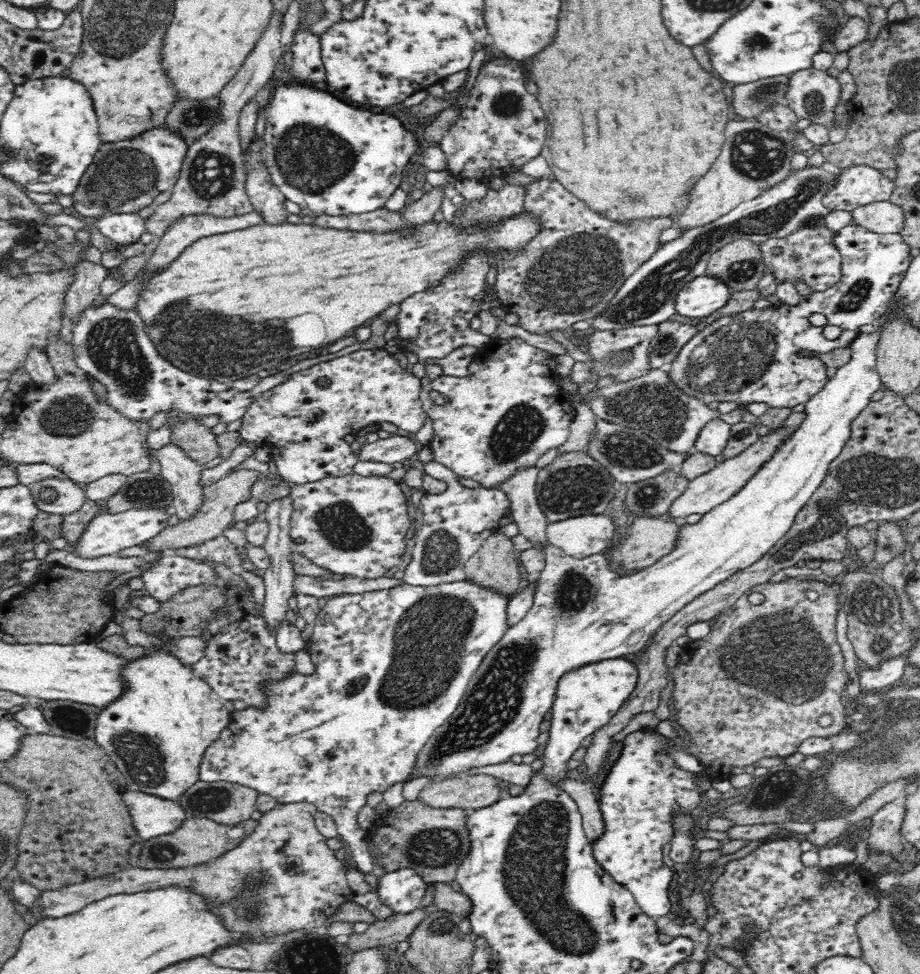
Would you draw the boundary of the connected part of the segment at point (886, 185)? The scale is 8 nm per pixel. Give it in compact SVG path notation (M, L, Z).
M858 165L843 169L835 185L821 199L830 211L852 212L870 202L889 200L894 189L895 182L888 180L882 174L882 169Z

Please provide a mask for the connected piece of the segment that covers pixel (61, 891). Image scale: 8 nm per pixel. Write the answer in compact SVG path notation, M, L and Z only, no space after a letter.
M279 803L272 811L263 814L255 831L235 849L204 865L152 870L129 865L121 871L108 873L82 883L65 885L58 889L44 889L38 898L27 906L26 920L30 922L26 924L31 927L38 921L62 919L107 896L142 892L142 890L156 889L160 886L191 884L204 896L219 897L219 900L228 902L228 908L224 908L224 916L228 916L228 926L236 928L236 932L282 933L305 930L307 933L314 933L322 931L327 918L338 912L342 904L353 900L353 891L348 885L348 873L344 863L334 857L334 850L326 845L327 837L320 834L316 826L314 821L316 812L317 809L308 803Z

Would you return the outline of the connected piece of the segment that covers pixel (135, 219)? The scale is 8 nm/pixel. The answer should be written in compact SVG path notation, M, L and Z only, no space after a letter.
M116 213L102 217L95 226L112 242L116 244L134 244L140 236L147 232L145 219L138 213Z

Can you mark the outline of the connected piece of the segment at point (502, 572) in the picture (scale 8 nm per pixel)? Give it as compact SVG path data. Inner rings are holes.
M499 531L492 533L470 560L466 561L465 578L476 584L490 585L499 592L518 592L521 575L518 571L518 551L512 539Z

